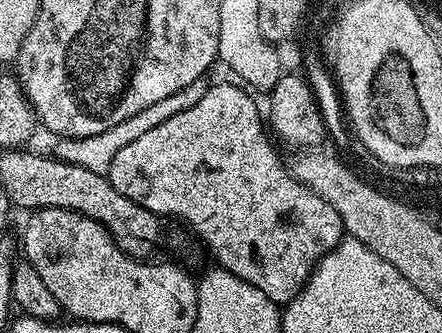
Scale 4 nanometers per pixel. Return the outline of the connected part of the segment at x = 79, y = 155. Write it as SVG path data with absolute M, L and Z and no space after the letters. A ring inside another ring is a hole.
M202 82L184 86L184 90L180 90L176 94L168 94L168 98L163 98L160 102L148 106L148 110L140 110L140 114L132 114L132 118L124 118L124 122L116 122L116 126L112 126L108 130L100 130L100 134L64 136L55 139L52 155L56 160L63 160L72 166L84 166L84 170L92 170L92 174L106 176L112 166L112 158L116 158L116 154L120 150L124 150L124 146L129 146L131 142L136 142L136 138L148 134L148 130L152 130L152 126L160 126L160 122L168 122L168 118L172 118L172 114L180 114L184 110L188 110L188 106L196 106L196 102L200 102L200 98L204 98L206 89L207 85Z

